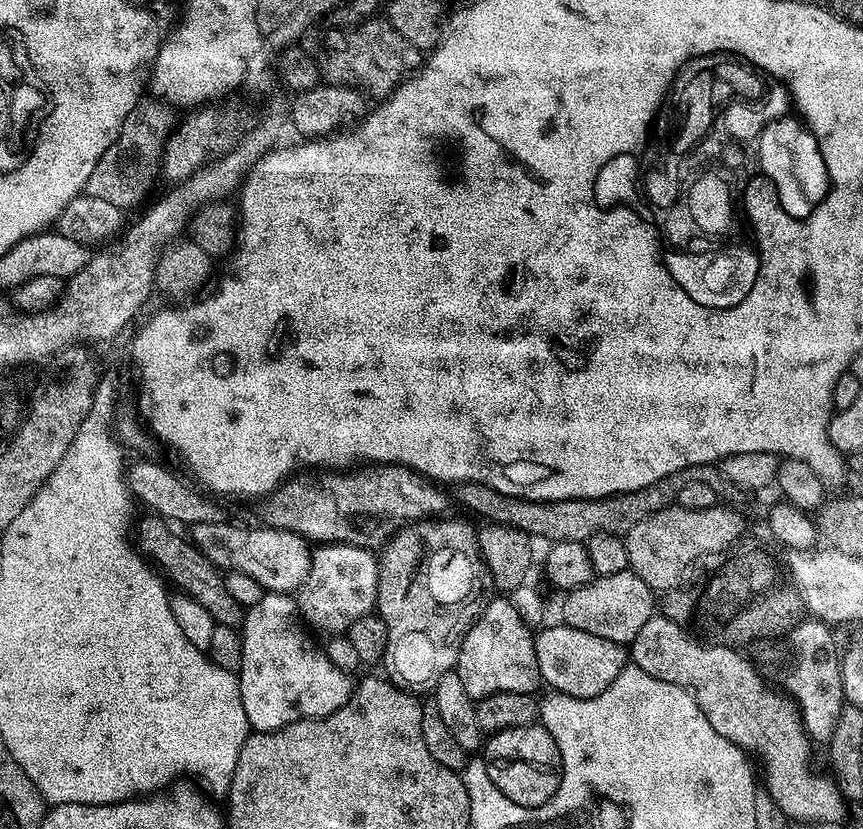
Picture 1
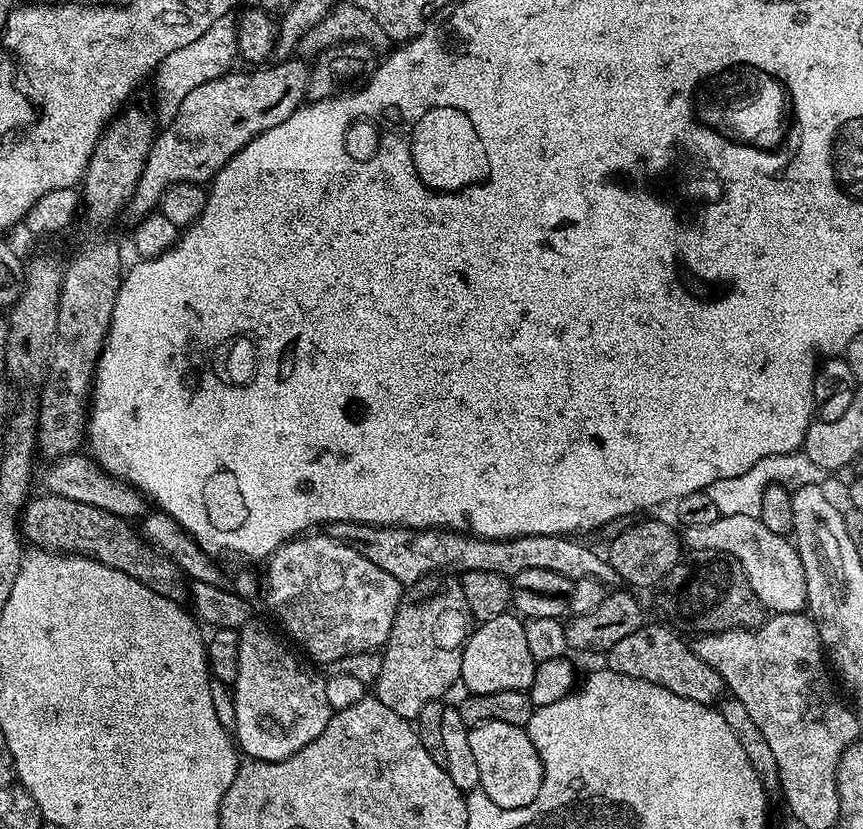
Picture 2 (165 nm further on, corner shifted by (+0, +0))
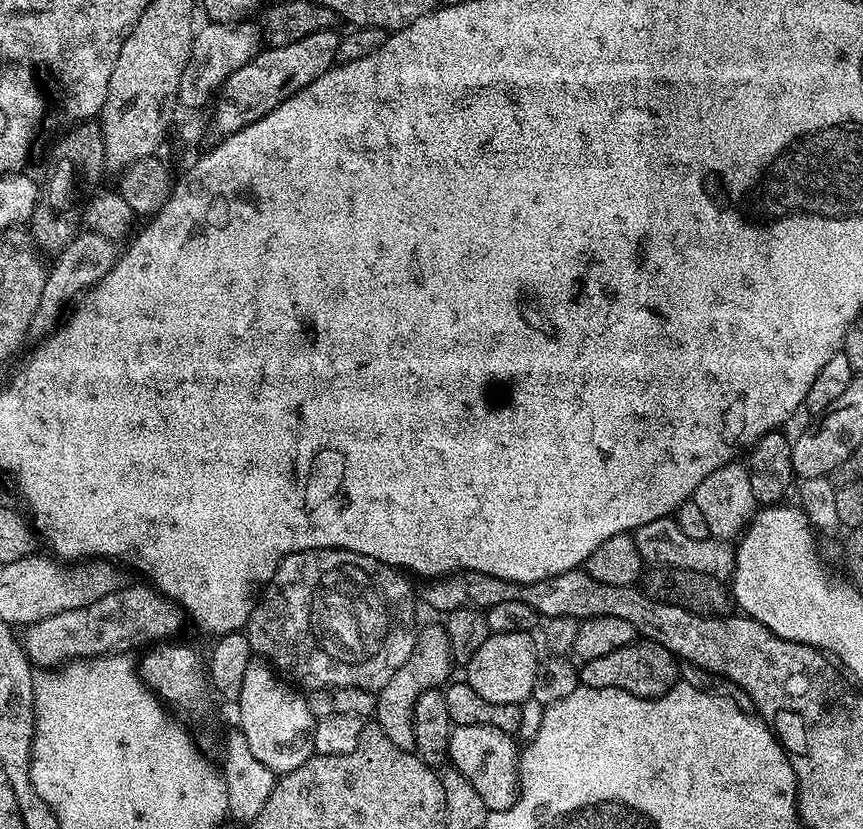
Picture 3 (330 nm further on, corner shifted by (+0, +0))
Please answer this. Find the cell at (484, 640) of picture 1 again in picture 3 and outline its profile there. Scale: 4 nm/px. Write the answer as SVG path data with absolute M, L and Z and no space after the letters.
M493 632L488 635L486 642L474 650L466 665L466 682L474 691L486 698L486 702L499 704L518 704L532 698L538 659L536 660L536 644L533 637L526 632L514 634L498 634Z

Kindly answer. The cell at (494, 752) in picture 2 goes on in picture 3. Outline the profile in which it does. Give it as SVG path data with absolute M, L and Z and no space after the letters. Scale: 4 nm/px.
M462 726L453 727L450 734L448 758L451 767L456 768L463 776L470 778L470 784L482 797L482 802L489 812L510 810L522 791L520 776L522 765L520 752L511 735L502 730L494 730L494 726Z

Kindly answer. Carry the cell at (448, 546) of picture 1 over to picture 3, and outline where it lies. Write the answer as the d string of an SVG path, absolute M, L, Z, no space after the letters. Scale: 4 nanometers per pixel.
M428 624L424 628L423 625L416 637L416 649L410 654L410 658L406 658L406 662L398 666L398 670L394 670L394 678L390 678L390 682L386 682L386 686L376 692L374 720L384 731L386 738L394 742L394 746L407 752L415 749L414 714L418 698L422 698L426 690L447 685L452 668L454 669L454 661L447 627L440 625L439 628L436 624Z

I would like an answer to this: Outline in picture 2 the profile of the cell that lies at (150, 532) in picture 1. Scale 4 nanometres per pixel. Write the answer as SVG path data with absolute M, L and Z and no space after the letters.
M51 494L43 495L37 500L36 497L29 499L20 517L20 530L29 545L32 543L37 549L61 554L91 556L93 560L100 560L111 568L122 570L130 574L130 578L142 582L142 586L150 586L150 590L177 602L189 595L190 588L180 567L170 557L163 556L145 542L141 533L132 529L135 527L129 521L106 510L98 510L98 506L86 506L86 502L74 502L70 498Z

